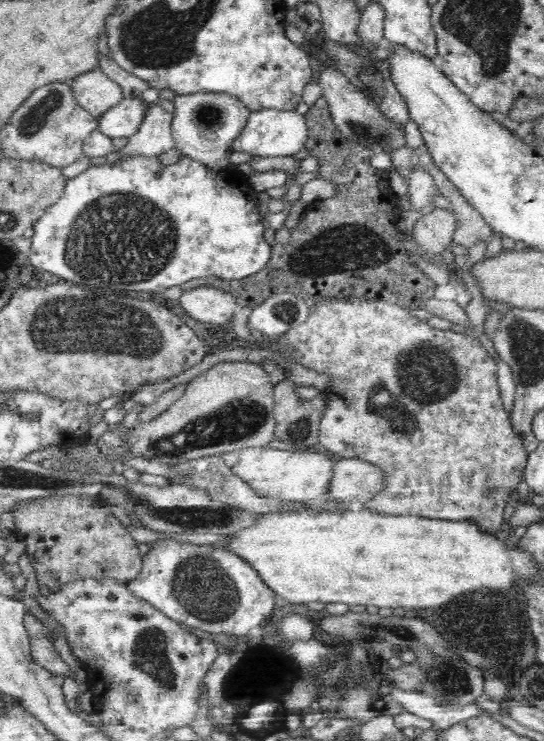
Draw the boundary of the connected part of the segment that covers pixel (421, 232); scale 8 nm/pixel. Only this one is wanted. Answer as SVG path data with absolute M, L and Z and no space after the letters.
M434 207L429 214L422 215L414 225L413 238L421 248L424 249L425 256L440 256L442 252L452 242L453 234L456 228L456 215L448 208Z

